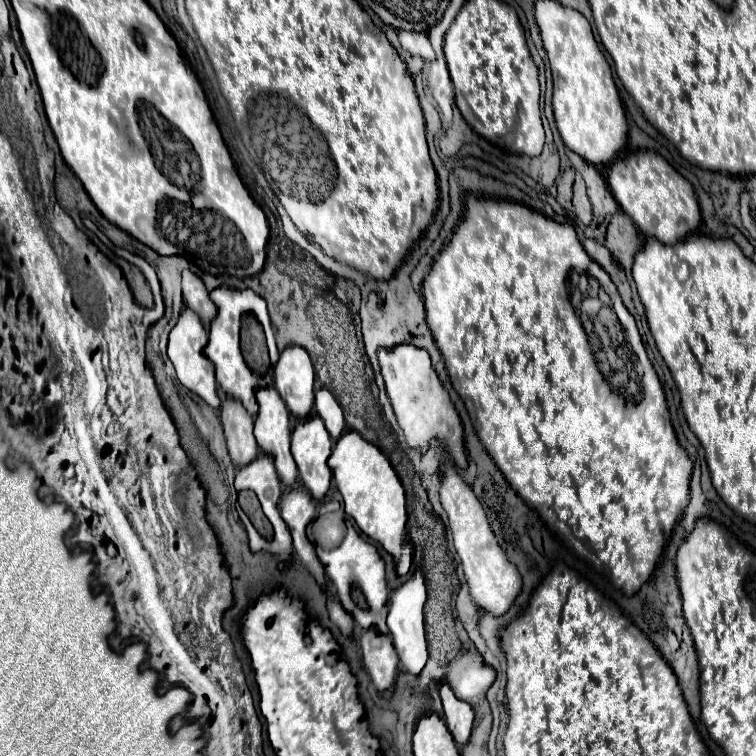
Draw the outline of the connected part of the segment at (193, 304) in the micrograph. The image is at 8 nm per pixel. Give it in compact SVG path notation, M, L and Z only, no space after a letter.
M192 271L182 273L182 297L184 305L192 309L200 317L202 325L208 329L208 325L216 317L216 305L212 303L202 279L196 277Z

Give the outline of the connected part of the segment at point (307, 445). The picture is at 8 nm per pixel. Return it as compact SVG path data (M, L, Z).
M316 413L298 421L292 431L292 457L298 465L304 487L314 499L322 499L330 489L328 457L332 453L332 441L324 423Z

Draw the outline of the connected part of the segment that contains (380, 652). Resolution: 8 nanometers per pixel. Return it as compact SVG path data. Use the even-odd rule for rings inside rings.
M370 629L362 633L360 647L366 671L370 673L374 687L378 691L390 689L398 675L398 655L394 651L390 637Z

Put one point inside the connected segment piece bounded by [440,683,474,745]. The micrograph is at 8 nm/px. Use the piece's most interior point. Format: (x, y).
(458, 715)

